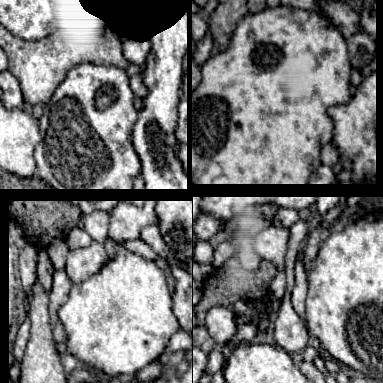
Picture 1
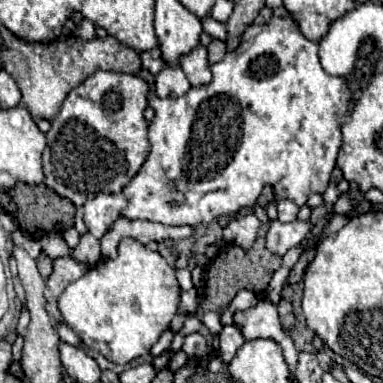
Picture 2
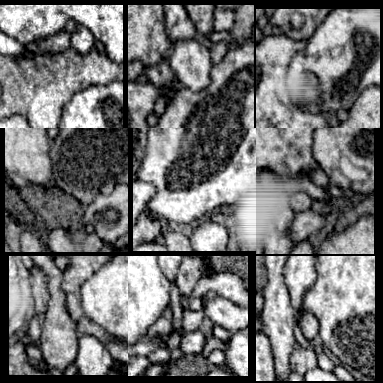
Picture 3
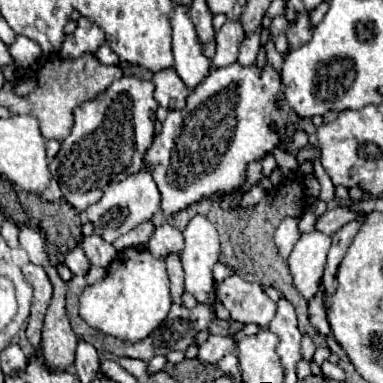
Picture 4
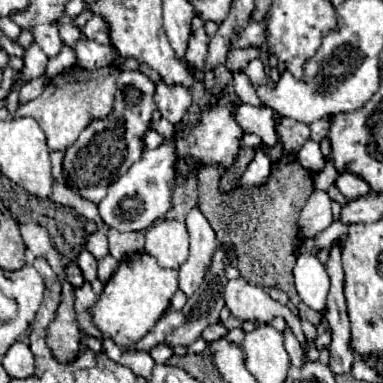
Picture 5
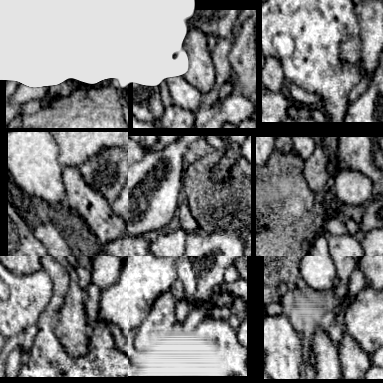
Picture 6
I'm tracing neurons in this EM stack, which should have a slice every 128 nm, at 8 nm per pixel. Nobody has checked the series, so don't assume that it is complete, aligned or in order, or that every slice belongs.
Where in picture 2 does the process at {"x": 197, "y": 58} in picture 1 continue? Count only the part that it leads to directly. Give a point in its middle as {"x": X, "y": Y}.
{"x": 217, "y": 51}

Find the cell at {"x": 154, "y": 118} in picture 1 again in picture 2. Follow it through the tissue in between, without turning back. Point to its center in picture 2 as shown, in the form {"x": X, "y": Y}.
{"x": 178, "y": 31}

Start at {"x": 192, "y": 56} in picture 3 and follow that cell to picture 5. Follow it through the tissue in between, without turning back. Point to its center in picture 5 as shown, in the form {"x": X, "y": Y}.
{"x": 178, "y": 14}

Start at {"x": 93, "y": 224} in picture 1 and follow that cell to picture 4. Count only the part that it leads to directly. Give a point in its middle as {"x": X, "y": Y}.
{"x": 125, "y": 205}

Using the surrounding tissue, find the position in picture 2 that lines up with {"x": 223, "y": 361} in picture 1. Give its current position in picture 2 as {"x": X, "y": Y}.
{"x": 222, "y": 356}

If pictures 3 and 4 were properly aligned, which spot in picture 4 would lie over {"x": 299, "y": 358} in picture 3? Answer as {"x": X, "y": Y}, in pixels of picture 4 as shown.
{"x": 308, "y": 360}

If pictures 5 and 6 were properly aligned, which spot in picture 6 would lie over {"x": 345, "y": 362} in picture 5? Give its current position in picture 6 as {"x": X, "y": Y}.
{"x": 353, "y": 357}

